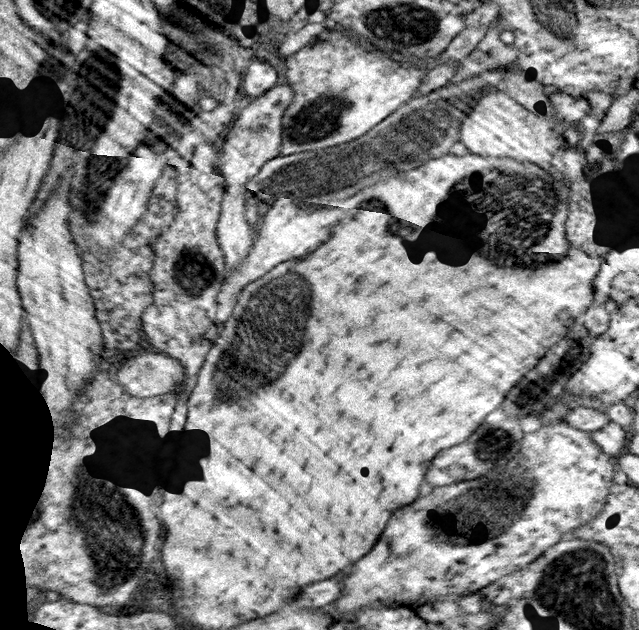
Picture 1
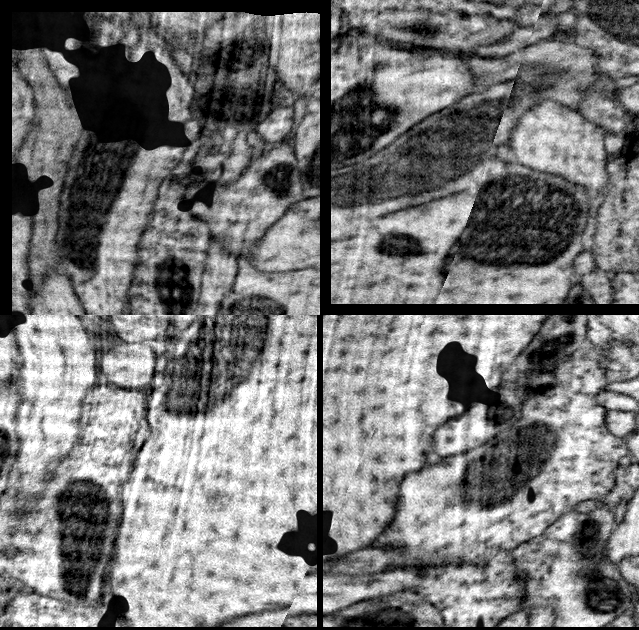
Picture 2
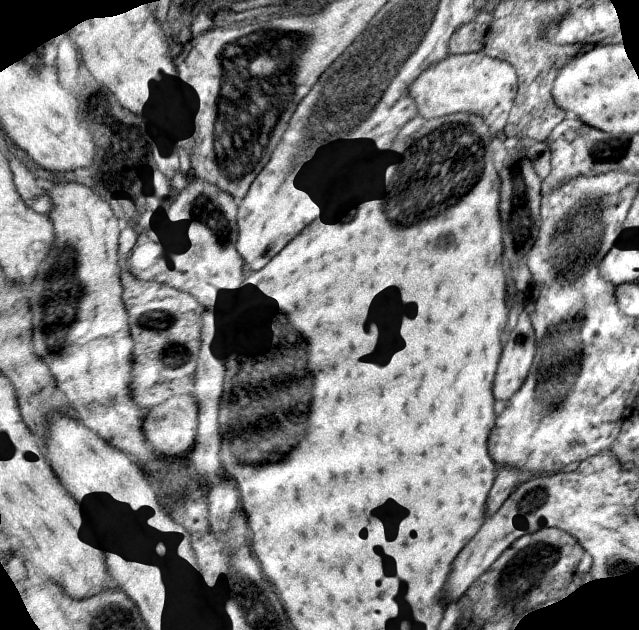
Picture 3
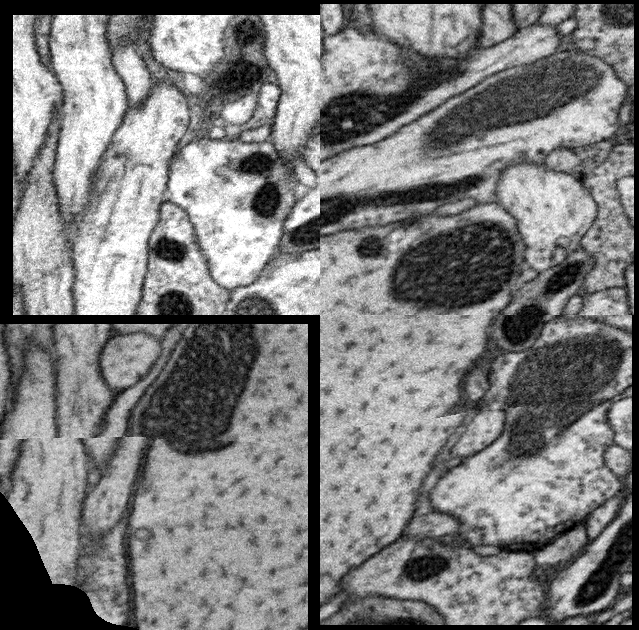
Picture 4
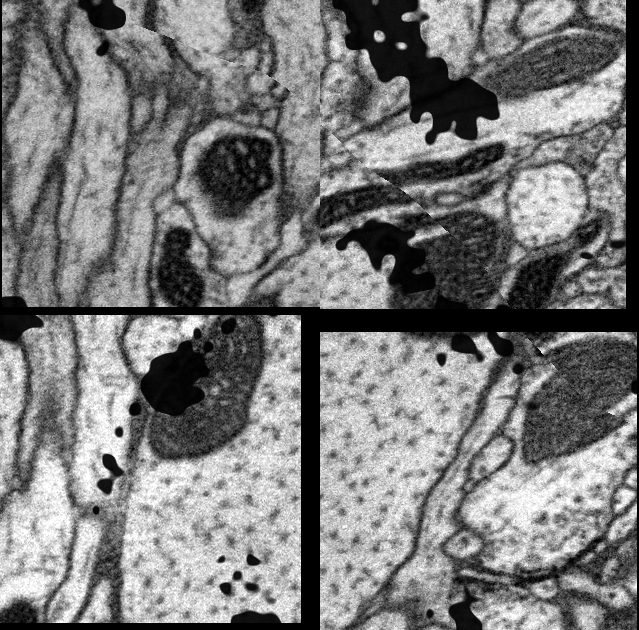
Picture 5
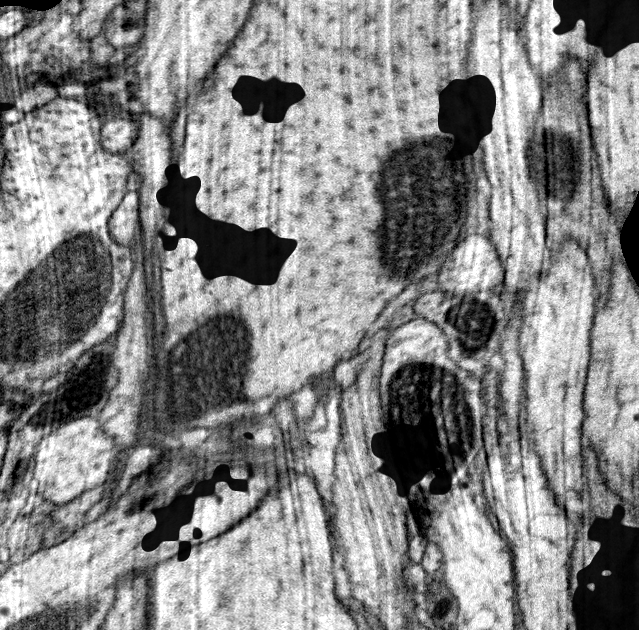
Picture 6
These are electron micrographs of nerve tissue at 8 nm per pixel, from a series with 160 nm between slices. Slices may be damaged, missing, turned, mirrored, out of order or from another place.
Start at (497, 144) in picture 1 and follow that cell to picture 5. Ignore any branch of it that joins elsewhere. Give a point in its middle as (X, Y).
(547, 204)

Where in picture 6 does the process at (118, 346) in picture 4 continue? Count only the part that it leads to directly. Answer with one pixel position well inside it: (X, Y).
(470, 267)

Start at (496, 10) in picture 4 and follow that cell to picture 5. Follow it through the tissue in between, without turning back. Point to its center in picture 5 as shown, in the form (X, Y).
(499, 39)

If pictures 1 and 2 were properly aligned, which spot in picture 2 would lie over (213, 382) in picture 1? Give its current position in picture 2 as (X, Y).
(175, 378)

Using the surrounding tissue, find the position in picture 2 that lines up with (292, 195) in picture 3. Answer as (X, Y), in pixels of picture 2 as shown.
(360, 205)

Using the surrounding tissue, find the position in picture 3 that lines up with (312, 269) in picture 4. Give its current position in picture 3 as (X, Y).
(292, 267)

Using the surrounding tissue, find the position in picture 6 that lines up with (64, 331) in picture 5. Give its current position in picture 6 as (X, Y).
(567, 263)

